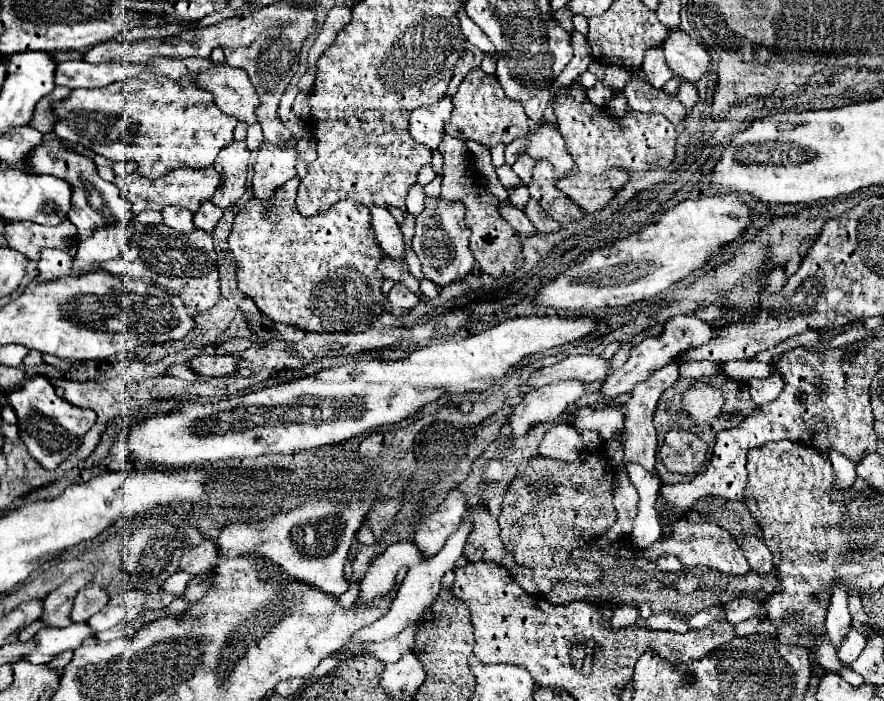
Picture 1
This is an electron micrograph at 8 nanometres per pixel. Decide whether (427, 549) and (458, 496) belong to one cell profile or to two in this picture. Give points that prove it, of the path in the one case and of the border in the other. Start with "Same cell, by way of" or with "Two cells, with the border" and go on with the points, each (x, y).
Same cell, by way of (444, 533)

